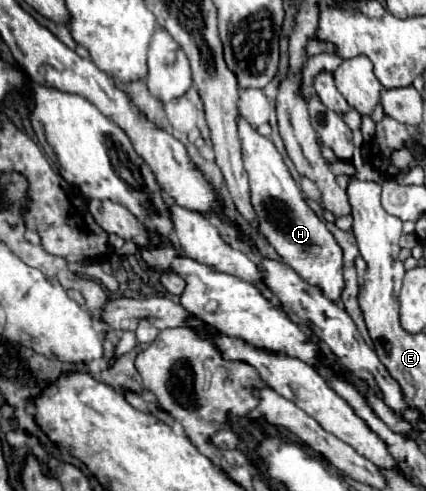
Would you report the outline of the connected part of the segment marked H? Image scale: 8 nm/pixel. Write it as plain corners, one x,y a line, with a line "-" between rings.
241,115
237,117
237,127
241,137
243,165
251,185
251,203
257,211
259,233
275,247
283,263
297,271
301,279
305,279
311,285
317,285
327,299
339,301
345,289
345,281
341,273
343,253
337,241
331,237
325,223
305,203
305,197
301,195
297,183
289,175
287,165
275,149
273,141
259,135

